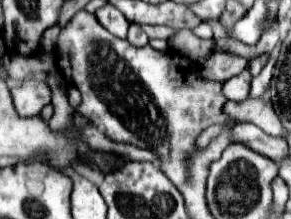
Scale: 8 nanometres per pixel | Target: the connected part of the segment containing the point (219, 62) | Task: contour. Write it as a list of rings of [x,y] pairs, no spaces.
[[[217,50],[203,66],[201,72],[203,76],[211,80],[229,80],[231,76],[239,74],[247,66],[247,60],[229,52],[229,50]]]

